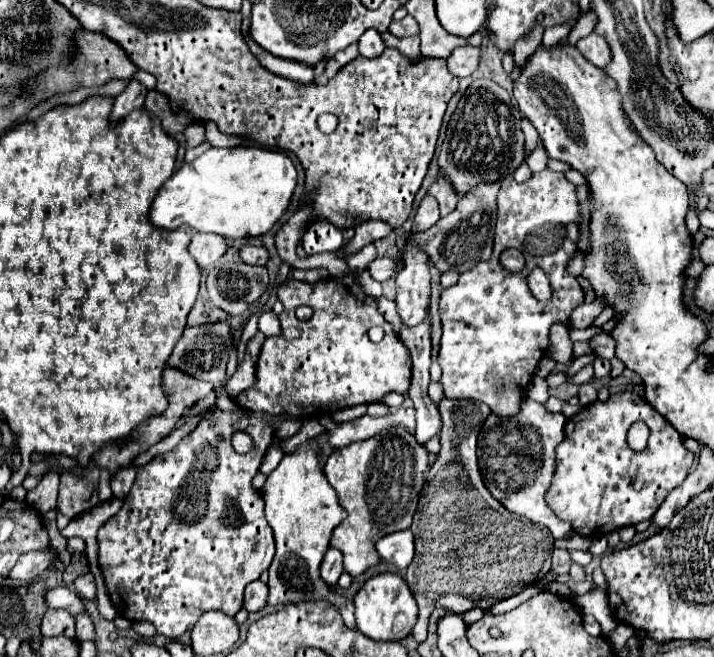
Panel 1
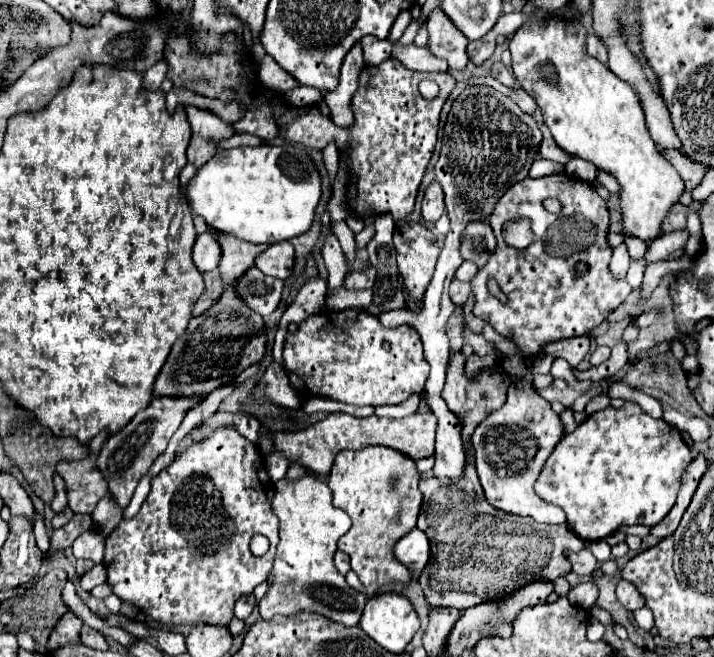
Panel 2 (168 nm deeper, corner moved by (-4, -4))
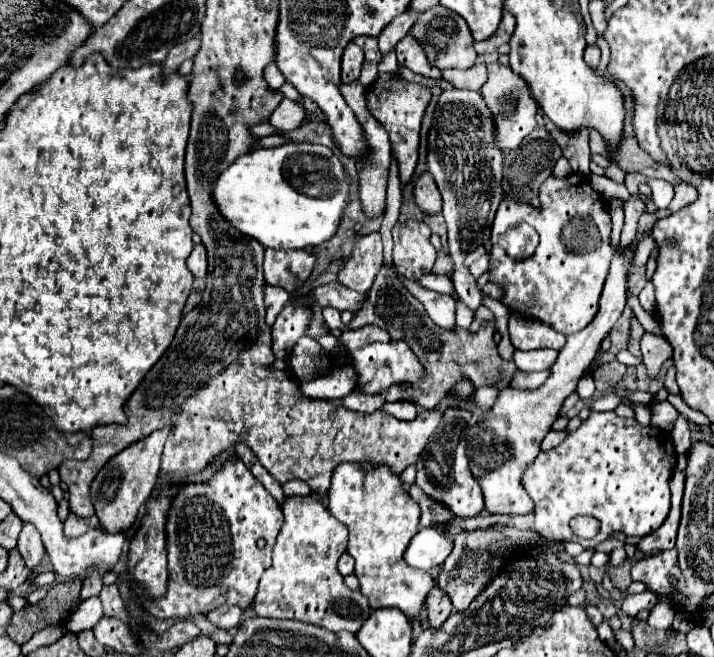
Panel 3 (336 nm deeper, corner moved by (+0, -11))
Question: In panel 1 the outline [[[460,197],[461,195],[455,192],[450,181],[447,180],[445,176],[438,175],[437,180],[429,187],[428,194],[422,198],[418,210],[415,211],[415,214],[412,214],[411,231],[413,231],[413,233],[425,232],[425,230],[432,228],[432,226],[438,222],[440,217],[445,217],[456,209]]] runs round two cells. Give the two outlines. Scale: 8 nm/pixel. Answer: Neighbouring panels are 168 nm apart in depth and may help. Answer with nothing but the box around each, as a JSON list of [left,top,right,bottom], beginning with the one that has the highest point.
[[428,175,461,217],[411,193,441,233]]

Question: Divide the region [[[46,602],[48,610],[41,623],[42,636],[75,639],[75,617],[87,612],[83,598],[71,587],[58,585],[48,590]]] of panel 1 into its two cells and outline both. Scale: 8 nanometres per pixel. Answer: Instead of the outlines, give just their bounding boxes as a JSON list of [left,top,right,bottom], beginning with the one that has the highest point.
[[46,585,87,617],[41,607,75,639]]

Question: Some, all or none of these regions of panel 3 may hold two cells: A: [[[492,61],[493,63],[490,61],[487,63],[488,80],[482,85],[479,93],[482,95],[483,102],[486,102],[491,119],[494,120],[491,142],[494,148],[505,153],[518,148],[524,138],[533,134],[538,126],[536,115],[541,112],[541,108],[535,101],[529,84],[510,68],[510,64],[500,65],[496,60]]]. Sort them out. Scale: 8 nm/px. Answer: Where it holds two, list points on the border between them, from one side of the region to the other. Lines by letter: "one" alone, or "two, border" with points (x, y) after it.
A: one

